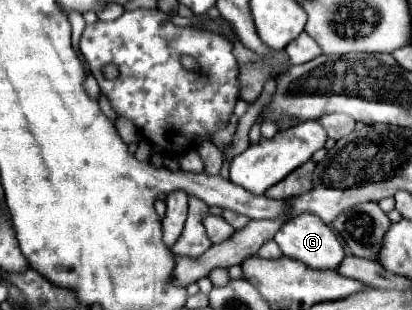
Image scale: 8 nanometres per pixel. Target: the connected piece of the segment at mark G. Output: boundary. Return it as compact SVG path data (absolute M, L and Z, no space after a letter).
M301 213L297 217L287 219L281 225L279 233L275 235L275 243L279 245L285 257L301 261L313 269L337 269L345 255L335 233L321 219L317 219L317 215L311 215L311 213Z

